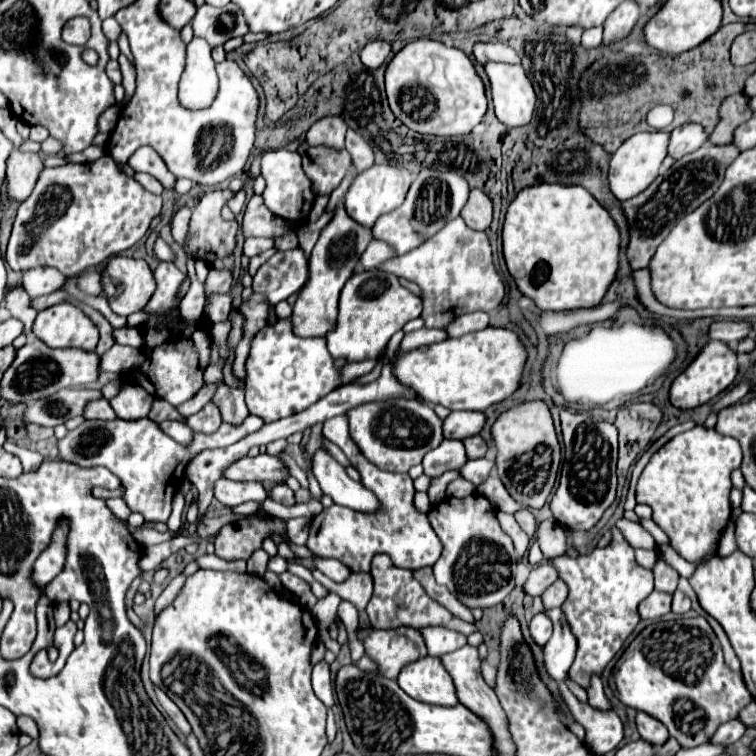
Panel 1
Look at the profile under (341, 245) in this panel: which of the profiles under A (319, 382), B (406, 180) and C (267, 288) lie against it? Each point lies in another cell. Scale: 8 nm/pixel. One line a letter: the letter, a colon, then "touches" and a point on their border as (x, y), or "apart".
A: touches (302, 335)
B: touches (353, 218)
C: touches (307, 276)

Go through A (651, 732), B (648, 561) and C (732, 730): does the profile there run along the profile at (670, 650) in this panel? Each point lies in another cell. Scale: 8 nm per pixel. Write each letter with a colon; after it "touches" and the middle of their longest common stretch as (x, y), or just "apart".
A: touches (657, 720)
B: apart
C: touches (722, 724)

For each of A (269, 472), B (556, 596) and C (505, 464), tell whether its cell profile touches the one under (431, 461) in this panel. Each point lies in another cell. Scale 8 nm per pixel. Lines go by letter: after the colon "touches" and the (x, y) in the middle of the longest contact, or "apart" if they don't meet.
A: apart
B: apart
C: apart

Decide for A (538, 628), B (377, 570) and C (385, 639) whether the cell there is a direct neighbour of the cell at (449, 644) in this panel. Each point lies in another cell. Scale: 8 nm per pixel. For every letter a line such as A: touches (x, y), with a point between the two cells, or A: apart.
A: apart
B: touches (444, 626)
C: touches (423, 640)

